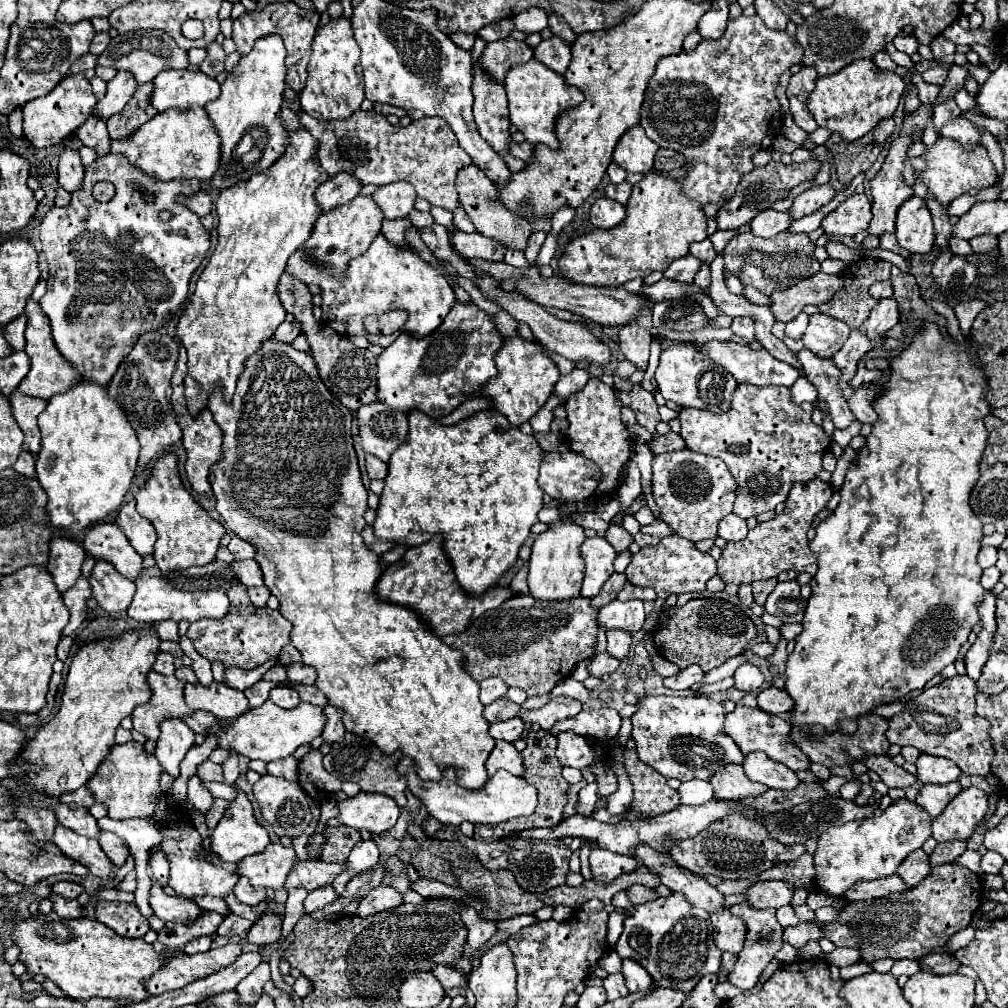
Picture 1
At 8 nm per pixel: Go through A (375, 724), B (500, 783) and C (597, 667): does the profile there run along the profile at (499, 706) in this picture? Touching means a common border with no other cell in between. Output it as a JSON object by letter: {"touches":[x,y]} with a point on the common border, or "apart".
{"A":{"touches":[484,716]},"B":"apart","C":"apart"}

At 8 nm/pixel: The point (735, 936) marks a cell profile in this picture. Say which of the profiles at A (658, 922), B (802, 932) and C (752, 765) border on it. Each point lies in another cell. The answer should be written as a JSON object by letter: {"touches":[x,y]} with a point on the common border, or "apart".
{"A":{"touches":[712,934]},"B":"apart","C":"apart"}

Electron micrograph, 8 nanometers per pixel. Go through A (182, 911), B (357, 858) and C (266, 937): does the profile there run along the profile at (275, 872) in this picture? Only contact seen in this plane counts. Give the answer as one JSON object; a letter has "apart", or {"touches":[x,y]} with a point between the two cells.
{"A":"apart","B":"apart","C":"apart"}

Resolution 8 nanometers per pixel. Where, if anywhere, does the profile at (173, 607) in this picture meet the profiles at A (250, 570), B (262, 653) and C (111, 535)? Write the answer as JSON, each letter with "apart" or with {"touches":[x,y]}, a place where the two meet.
{"A":{"touches":[233,571]},"B":{"touches":[228,609]},"C":{"touches":[139,575]}}

